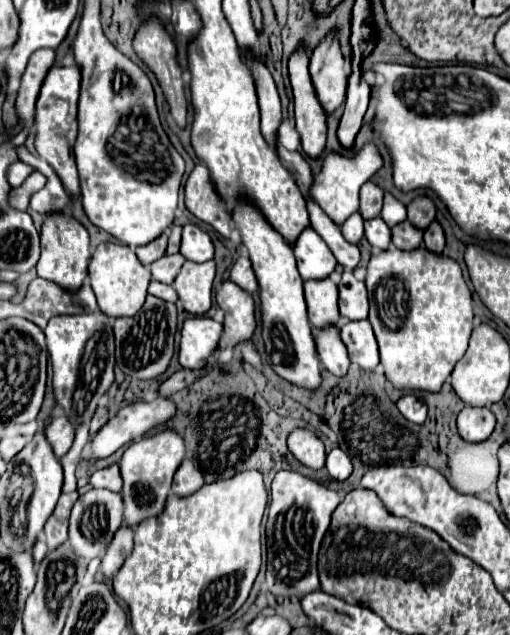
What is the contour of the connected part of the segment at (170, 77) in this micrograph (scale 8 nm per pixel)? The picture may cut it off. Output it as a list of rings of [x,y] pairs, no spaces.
[[[152,18],[148,24],[140,26],[138,32],[136,32],[136,40],[134,40],[134,50],[136,54],[152,68],[152,72],[156,74],[164,94],[166,94],[166,100],[170,104],[170,112],[174,116],[174,120],[184,126],[186,124],[186,96],[184,96],[184,82],[182,82],[182,70],[176,62],[176,48],[174,48],[174,42],[168,34],[168,30],[162,26],[162,22],[158,22],[156,18]]]

